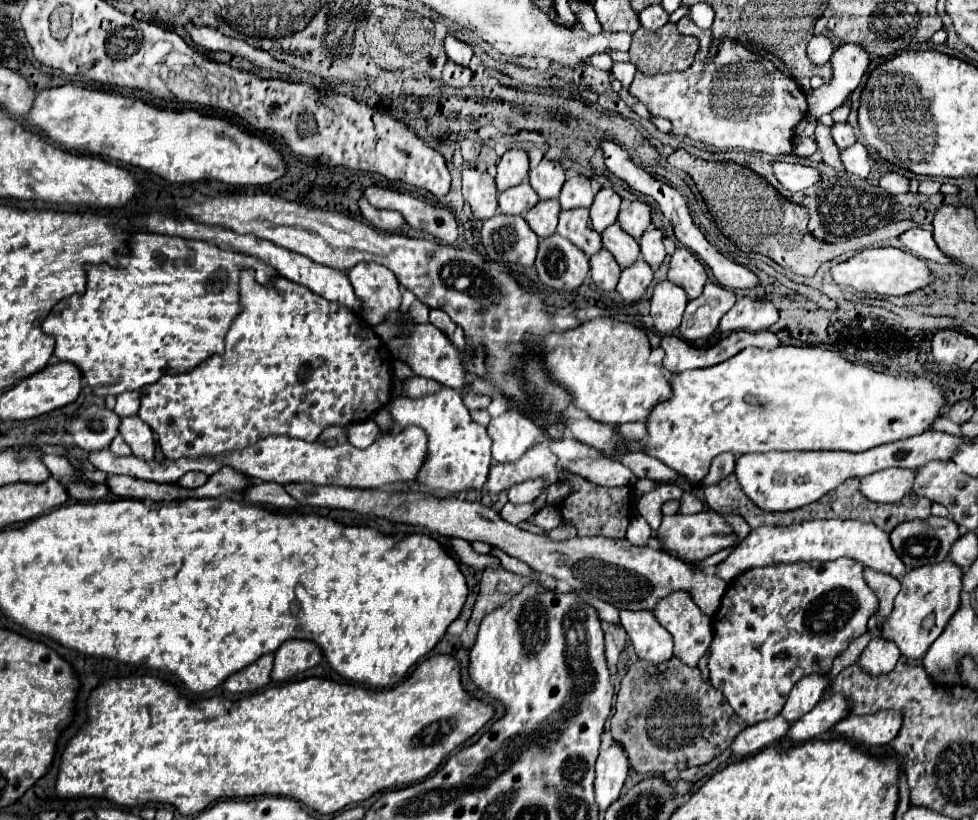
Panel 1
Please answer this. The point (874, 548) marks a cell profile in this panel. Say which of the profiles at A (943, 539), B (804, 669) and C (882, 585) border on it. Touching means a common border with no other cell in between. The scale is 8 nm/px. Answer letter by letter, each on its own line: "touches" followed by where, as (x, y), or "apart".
A: touches (892, 545)
B: touches (798, 562)
C: touches (880, 572)

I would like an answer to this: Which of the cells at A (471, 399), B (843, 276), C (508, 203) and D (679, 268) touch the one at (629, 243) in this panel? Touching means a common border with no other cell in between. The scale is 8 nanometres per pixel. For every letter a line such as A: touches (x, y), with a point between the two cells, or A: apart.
A: apart
B: apart
C: apart
D: apart

